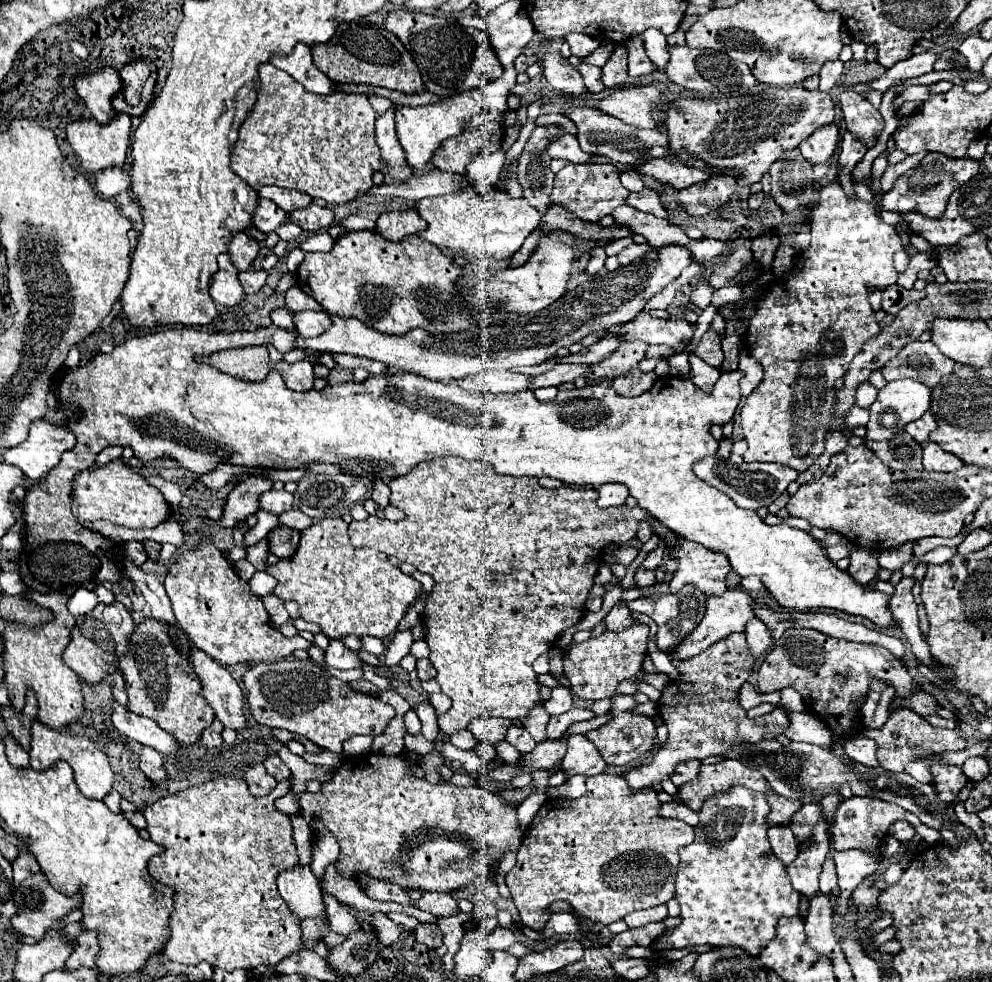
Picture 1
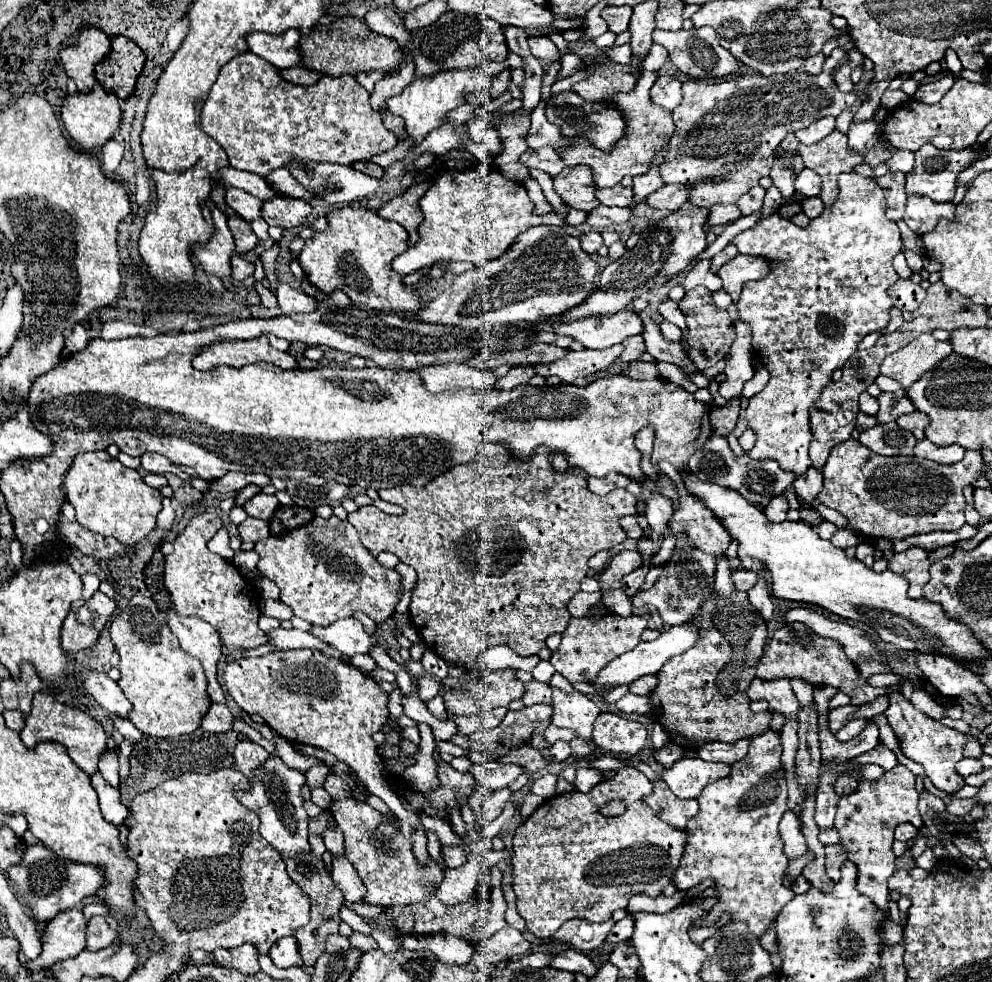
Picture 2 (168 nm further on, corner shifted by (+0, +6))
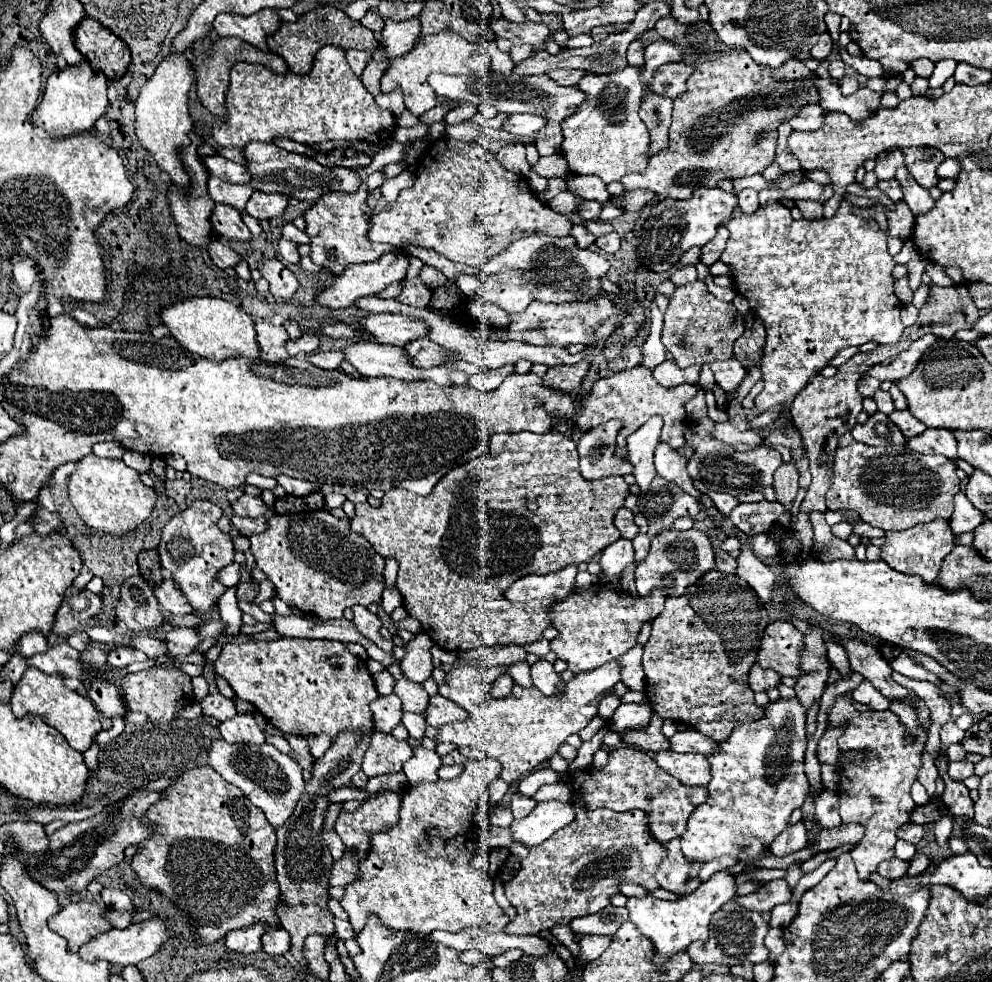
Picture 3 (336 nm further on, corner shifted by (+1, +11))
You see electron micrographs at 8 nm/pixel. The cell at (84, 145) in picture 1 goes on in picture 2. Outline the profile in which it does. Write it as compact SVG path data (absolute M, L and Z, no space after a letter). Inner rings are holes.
M96 84L94 90L88 94L66 96L64 106L62 106L62 122L64 122L66 132L86 152L94 152L94 150L102 148L116 134L116 130L120 126L120 114L122 114L120 100L114 94L104 92L104 88L100 84Z

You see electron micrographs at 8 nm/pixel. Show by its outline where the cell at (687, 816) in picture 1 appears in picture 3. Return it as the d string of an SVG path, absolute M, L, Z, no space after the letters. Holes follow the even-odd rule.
M621 747L609 753L609 763L603 769L587 767L583 771L565 773L567 785L571 789L571 803L581 799L589 811L607 807L611 811L631 811L639 809L647 813L649 833L659 843L667 843L675 837L681 837L687 829L687 817L693 809L707 801L707 787L689 787L659 769L653 757L647 751L639 751L635 747Z

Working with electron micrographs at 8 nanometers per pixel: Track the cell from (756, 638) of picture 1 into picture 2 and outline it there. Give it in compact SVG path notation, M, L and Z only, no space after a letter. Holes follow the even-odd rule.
M758 572L758 584L748 592L748 598L750 598L750 604L760 612L764 622L770 622L772 614L774 614L774 604L770 600L770 592L768 592L762 572Z

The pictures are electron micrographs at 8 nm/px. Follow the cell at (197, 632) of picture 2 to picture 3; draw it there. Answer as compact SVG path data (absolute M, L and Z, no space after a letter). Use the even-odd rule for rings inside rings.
M165 577L163 583L155 585L155 597L165 613L191 613L191 605L187 605L187 599L183 593L179 593L179 587L171 581L171 577Z

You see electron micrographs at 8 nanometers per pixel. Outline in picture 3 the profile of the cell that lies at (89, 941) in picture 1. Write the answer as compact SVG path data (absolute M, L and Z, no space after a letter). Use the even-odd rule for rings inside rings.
M127 909L127 911L109 911L109 913L107 913L107 919L109 919L109 923L111 923L113 927L125 929L125 927L131 925L133 913L135 913L135 911L131 911L131 909Z

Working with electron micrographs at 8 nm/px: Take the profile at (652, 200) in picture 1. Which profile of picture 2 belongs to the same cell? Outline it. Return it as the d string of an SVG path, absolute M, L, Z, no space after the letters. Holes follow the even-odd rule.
M616 184L612 188L600 188L596 192L596 198L604 206L630 206L632 204L632 186Z

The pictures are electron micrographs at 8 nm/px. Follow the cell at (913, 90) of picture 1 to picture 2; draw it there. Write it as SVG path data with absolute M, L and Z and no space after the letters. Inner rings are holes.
M886 90L882 96L882 106L886 106L888 110L896 110L898 106L902 106L906 100L910 100L908 94L904 94L902 90Z

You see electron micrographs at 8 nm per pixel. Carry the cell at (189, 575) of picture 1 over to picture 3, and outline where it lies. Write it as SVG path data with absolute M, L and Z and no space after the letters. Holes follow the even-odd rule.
M193 501L187 509L171 517L163 527L159 555L163 569L175 579L183 595L197 613L207 613L225 593L225 587L215 579L215 573L233 563L233 541L217 527L221 509L211 501Z

